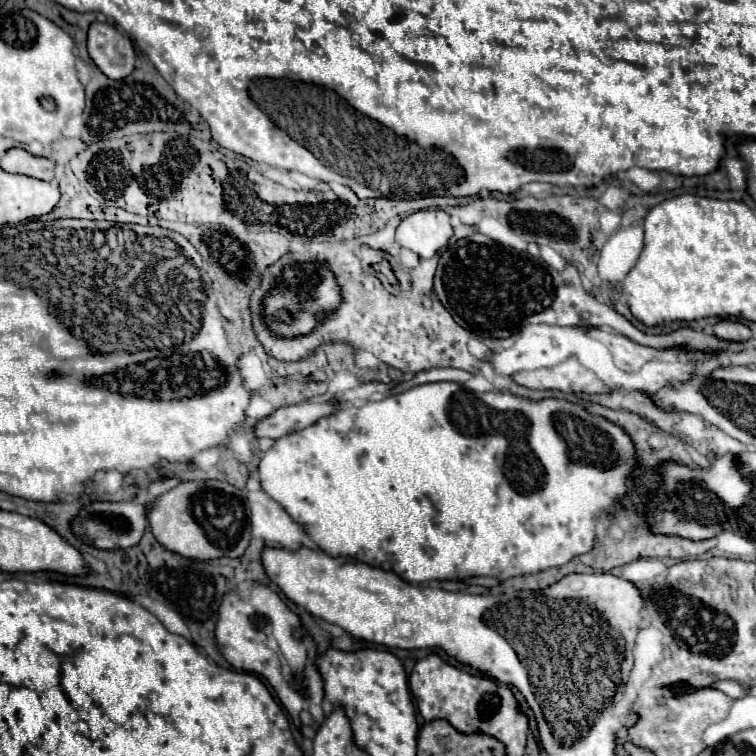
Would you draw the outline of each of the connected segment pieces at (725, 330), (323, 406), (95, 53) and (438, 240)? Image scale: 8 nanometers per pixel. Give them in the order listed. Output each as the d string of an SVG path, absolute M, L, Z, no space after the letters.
M722 319L714 325L714 333L716 337L720 339L726 339L726 341L748 341L752 337L750 329L740 323L740 321L730 321L730 319Z
M334 399L306 401L306 403L282 407L256 425L256 435L278 439L288 433L302 431L302 429L310 427L314 421L332 415L336 411L336 407L338 407L338 403Z
M94 21L88 31L88 53L96 67L110 79L124 79L134 71L132 41L108 23Z
M424 209L408 215L396 229L396 241L400 247L412 249L420 257L434 257L446 249L452 237L450 215L442 209Z

